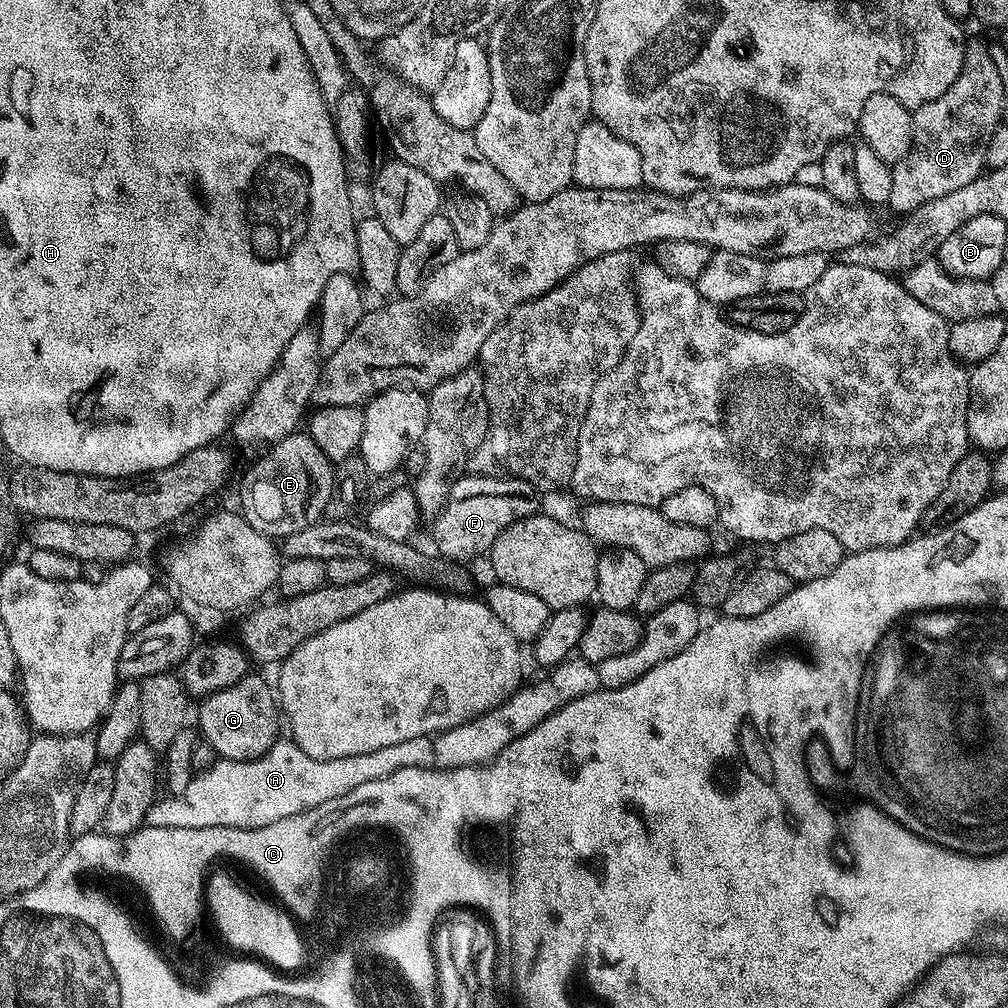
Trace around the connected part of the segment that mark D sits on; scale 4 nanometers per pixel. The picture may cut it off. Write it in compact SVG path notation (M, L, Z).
M969 39L964 45L962 70L958 70L958 78L954 78L950 90L946 90L942 98L934 98L934 102L926 102L912 112L912 148L892 165L887 207L899 214L907 214L926 202L934 202L934 198L942 198L942 194L954 194L954 190L978 179L986 168L986 142L990 142L990 134L1001 127L1004 108L1006 102L1002 98L1002 77L994 67L994 58L990 58L989 45Z

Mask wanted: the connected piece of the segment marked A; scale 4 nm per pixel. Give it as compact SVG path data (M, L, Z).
M430 736L409 738L406 742L397 742L395 746L386 746L382 750L373 750L370 754L350 754L350 758L329 760L310 758L310 754L303 752L291 739L280 738L265 756L253 760L217 759L214 766L193 775L190 786L186 786L182 794L169 795L168 800L157 798L150 810L146 810L144 824L150 828L261 828L270 826L270 822L282 822L282 818L302 814L314 806L322 806L322 802L334 802L334 798L350 794L350 790L363 786L365 782L374 782L377 778L390 778L390 774L398 774L398 770L434 767L434 742Z

